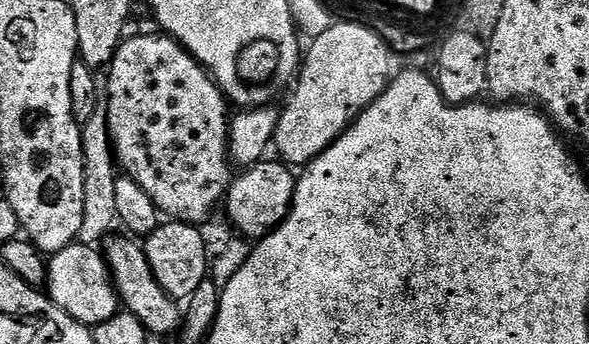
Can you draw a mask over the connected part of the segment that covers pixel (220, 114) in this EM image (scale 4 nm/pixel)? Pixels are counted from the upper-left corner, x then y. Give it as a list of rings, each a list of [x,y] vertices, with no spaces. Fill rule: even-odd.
[[[149,33],[146,37],[130,37],[126,36],[116,49],[113,62],[108,66],[109,73],[109,93],[107,89],[107,108],[109,111],[109,140],[113,143],[113,152],[115,154],[116,164],[119,166],[120,172],[124,176],[135,179],[135,183],[139,183],[139,187],[143,187],[143,191],[147,191],[147,195],[151,195],[151,199],[157,204],[158,209],[166,218],[174,221],[183,221],[186,225],[204,226],[204,221],[213,213],[216,205],[220,206],[224,202],[231,182],[234,180],[235,173],[229,170],[231,168],[231,160],[229,153],[229,128],[231,120],[230,102],[227,100],[221,88],[217,86],[216,81],[210,77],[209,72],[203,68],[200,63],[192,55],[186,51],[177,41],[168,35],[160,35]]]

